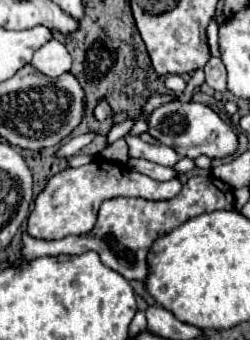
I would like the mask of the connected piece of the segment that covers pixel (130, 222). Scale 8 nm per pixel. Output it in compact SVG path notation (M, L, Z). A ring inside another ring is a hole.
M193 176L183 184L183 192L177 194L171 200L145 200L145 198L109 198L101 204L99 216L95 222L95 228L89 234L83 236L67 236L61 240L37 240L25 234L25 250L23 250L23 260L29 258L39 258L39 256L77 256L87 250L95 250L103 264L109 266L111 270L119 272L127 280L145 280L149 274L149 264L147 264L147 254L153 246L153 242L171 232L173 228L181 226L193 216L213 212L213 210L233 210L234 207L233 189L209 176Z

